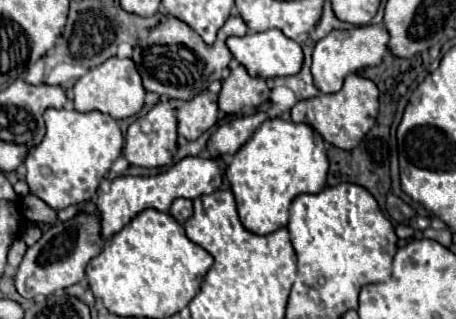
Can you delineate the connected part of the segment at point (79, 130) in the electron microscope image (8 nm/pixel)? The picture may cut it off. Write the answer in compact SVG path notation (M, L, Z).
M47 109L43 119L47 133L25 159L27 185L31 193L55 211L95 199L101 179L123 151L123 133L117 121L101 111L79 113L67 109Z

